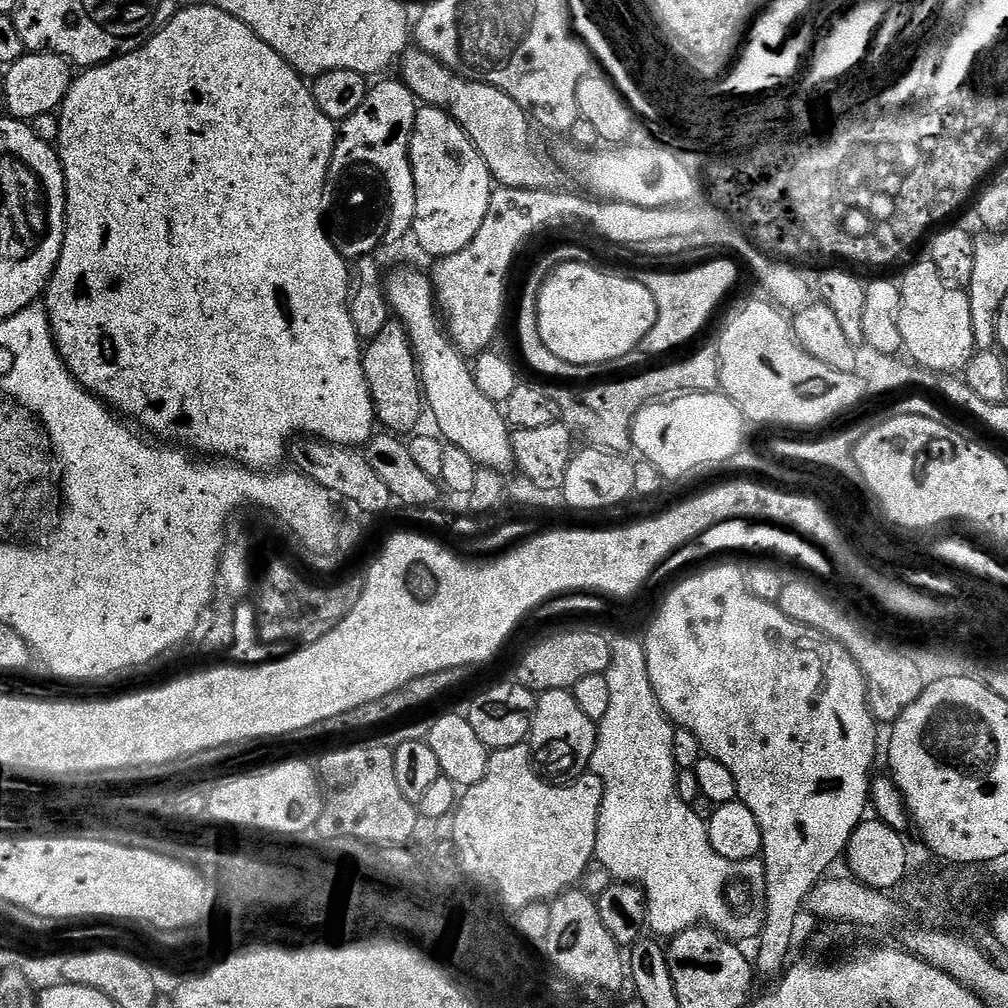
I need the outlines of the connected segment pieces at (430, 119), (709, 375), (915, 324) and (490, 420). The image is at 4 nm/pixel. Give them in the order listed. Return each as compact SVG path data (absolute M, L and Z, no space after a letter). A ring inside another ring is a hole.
M427 106L421 107L414 118L408 153L416 191L411 235L416 236L417 246L431 258L466 250L490 210L494 191L494 181L482 154L478 154L466 130L450 114Z
M704 348L689 360L668 364L665 368L652 368L641 376L629 380L616 380L613 384L596 382L591 386L556 386L551 389L554 402L558 402L562 422L573 437L584 439L585 445L607 448L621 454L629 451L632 443L632 420L647 404L679 396L685 392L715 392L720 387L720 357L717 349Z
M921 259L921 264L916 264L904 280L899 281L902 294L902 314L898 318L898 326L902 326L902 342L906 356L912 359L913 365L919 366L923 371L937 374L960 374L964 367L972 361L978 349L974 342L974 326L970 322L970 302L967 291L951 288L942 282L938 274L938 266L934 266L931 260Z
M400 268L397 272L387 273L386 291L388 294L388 307L394 313L395 319L404 325L408 331L408 339L412 342L412 347L416 354L416 362L420 370L420 383L427 411L432 412L436 419L439 435L447 443L458 446L458 450L466 450L470 458L480 468L491 468L492 470L504 474L507 468L513 467L512 459L512 432L510 425L501 409L482 390L478 390L476 377L469 361L456 349L452 343L441 317L438 315L436 307L436 293L432 290L432 281L427 275L424 276L416 268Z

